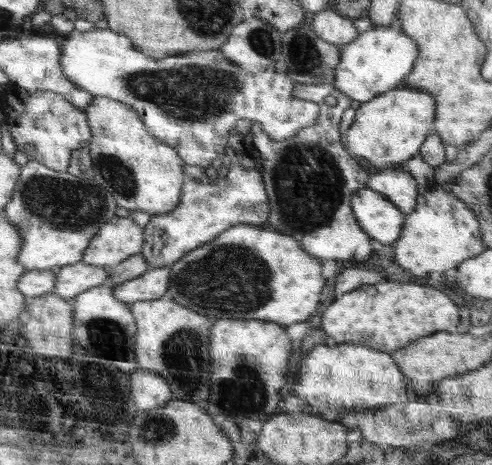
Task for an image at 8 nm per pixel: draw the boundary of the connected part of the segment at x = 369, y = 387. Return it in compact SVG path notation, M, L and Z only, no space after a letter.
M364 344L314 347L304 359L301 359L299 366L300 372L290 393L308 401L310 412L314 416L320 415L324 409L328 412L335 409L340 411L342 407L368 409L408 401L406 377L401 373L398 364L394 363L392 356L377 349L370 349Z

